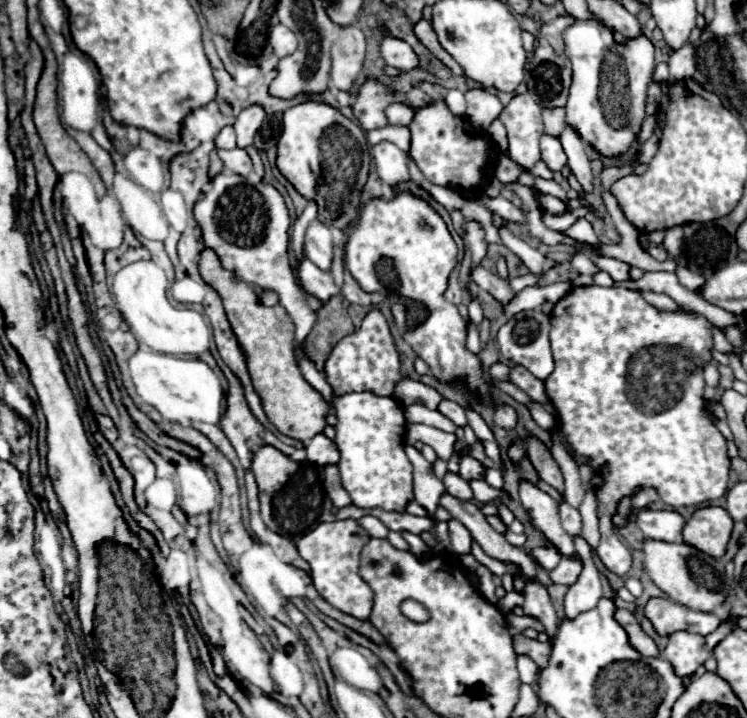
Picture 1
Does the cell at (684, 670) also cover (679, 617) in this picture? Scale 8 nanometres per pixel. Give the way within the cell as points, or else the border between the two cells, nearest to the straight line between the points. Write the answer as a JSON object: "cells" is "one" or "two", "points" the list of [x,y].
{"cells":"two","points":[[668,635],[673,634],[673,632],[678,632],[679,630],[686,630],[705,637]]}

